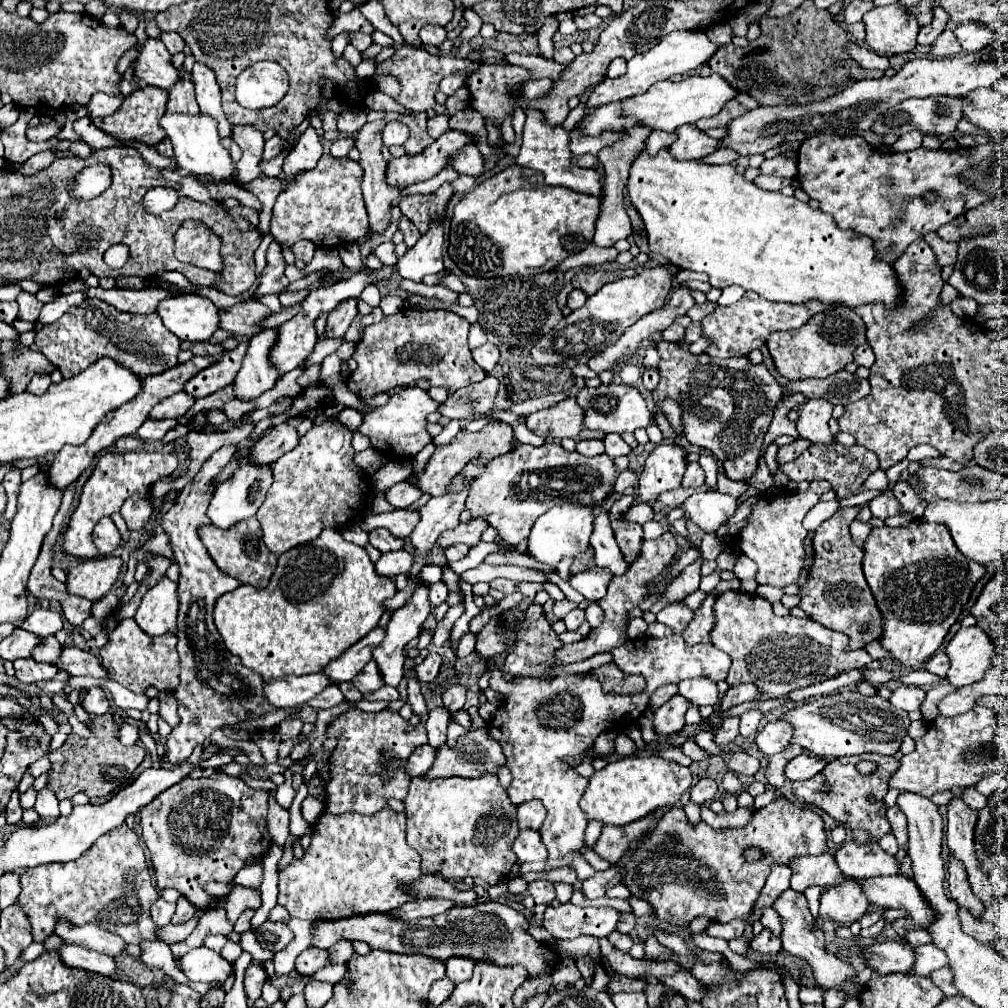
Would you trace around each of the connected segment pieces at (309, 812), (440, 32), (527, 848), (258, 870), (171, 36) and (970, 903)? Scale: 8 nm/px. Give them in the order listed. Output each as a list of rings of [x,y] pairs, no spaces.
[[[308,796],[308,798],[304,800],[304,804],[302,804],[302,816],[304,816],[304,820],[310,822],[310,824],[314,824],[314,820],[316,820],[324,810],[326,810],[326,804],[320,802],[320,800],[316,800],[314,796]]]
[[[424,26],[424,28],[420,30],[420,40],[422,40],[424,44],[438,46],[444,38],[446,38],[446,30],[440,28],[440,26]]]
[[[522,830],[514,842],[514,852],[520,862],[532,862],[532,860],[542,862],[548,858],[548,850],[538,830]]]
[[[262,864],[256,866],[246,866],[238,872],[238,876],[232,880],[232,884],[242,884],[242,886],[260,886],[262,882]]]
[[[162,32],[160,40],[164,42],[164,46],[166,46],[166,50],[168,50],[170,54],[178,54],[178,52],[182,52],[182,48],[184,48],[184,40],[182,40],[180,34],[176,34],[176,32]]]
[[[950,858],[950,864],[948,864],[948,890],[950,890],[950,898],[960,908],[966,908],[976,920],[982,918],[984,906],[980,906],[980,900],[970,890],[968,878],[964,878],[964,866],[956,864],[954,858]]]

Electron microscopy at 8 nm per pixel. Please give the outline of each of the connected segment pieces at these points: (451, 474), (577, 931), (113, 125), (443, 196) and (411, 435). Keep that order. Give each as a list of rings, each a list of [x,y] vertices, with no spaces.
[[[488,424],[484,430],[480,432],[466,432],[466,430],[460,430],[456,434],[456,438],[452,438],[450,444],[446,446],[436,446],[434,454],[430,456],[426,468],[420,472],[420,474],[412,474],[406,482],[414,484],[422,494],[430,494],[430,496],[444,496],[452,484],[452,480],[456,476],[462,474],[464,466],[468,462],[472,462],[474,458],[480,458],[480,464],[488,464],[490,460],[506,454],[512,450],[512,444],[514,444],[514,434],[512,434],[512,428],[508,424]]]
[[[560,904],[558,908],[548,906],[544,912],[544,928],[560,940],[576,936],[604,938],[616,930],[618,920],[620,912],[614,908]]]
[[[146,86],[146,88],[140,88],[136,92],[132,92],[130,96],[124,98],[122,106],[106,116],[106,118],[92,118],[92,122],[106,134],[112,134],[114,138],[118,138],[120,142],[124,140],[136,140],[140,144],[146,144],[146,146],[156,146],[166,134],[162,130],[162,126],[158,124],[162,114],[166,112],[166,90],[156,90],[156,86]]]
[[[446,182],[434,194],[428,194],[428,196],[414,194],[414,196],[402,198],[400,210],[420,230],[420,234],[426,234],[434,220],[442,220],[446,216],[446,206],[452,196],[454,196],[454,190]]]
[[[406,388],[406,390],[400,390],[398,394],[390,396],[390,400],[384,406],[374,408],[368,414],[364,414],[358,430],[370,438],[370,446],[374,450],[388,452],[388,454],[396,456],[392,460],[400,460],[400,454],[402,456],[416,456],[428,442],[432,442],[430,434],[426,432],[426,416],[430,412],[436,412],[438,406],[440,404],[434,402],[424,390]]]

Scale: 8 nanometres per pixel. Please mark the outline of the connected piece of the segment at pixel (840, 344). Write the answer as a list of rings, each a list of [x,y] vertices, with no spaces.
[[[846,306],[816,314],[802,328],[788,332],[774,332],[766,342],[778,374],[784,376],[786,380],[828,378],[844,370],[844,366],[852,362],[854,350],[862,344],[866,344],[864,322],[852,308]]]

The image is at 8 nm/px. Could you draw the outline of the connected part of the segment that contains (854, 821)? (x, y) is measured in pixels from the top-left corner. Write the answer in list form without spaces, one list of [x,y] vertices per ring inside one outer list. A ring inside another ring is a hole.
[[[862,754],[862,756],[844,756],[832,760],[820,774],[812,776],[810,780],[792,782],[792,792],[800,802],[814,804],[830,814],[840,826],[850,830],[868,830],[874,838],[882,838],[890,832],[890,822],[886,818],[884,796],[888,792],[888,782],[892,774],[900,768],[900,760],[894,756],[880,756],[880,754]],[[860,760],[874,760],[878,762],[878,770],[872,776],[862,776],[856,772],[856,762]],[[874,794],[876,802],[870,802],[866,796]]]

